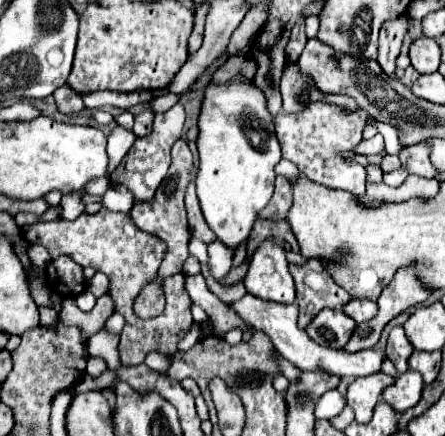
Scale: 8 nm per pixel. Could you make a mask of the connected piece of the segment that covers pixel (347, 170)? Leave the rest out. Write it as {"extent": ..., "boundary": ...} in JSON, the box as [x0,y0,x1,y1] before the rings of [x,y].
{"extent":[274,101,367,193],"boundary":[[[323,101],[307,103],[307,106],[296,114],[279,113],[274,118],[275,134],[279,137],[283,159],[289,159],[295,163],[305,177],[311,181],[331,187],[331,189],[343,189],[349,193],[363,193],[365,189],[365,167],[357,163],[345,163],[339,153],[349,153],[359,141],[363,125],[367,123],[367,113],[359,111],[353,115],[343,113],[339,107],[327,105]]]}

